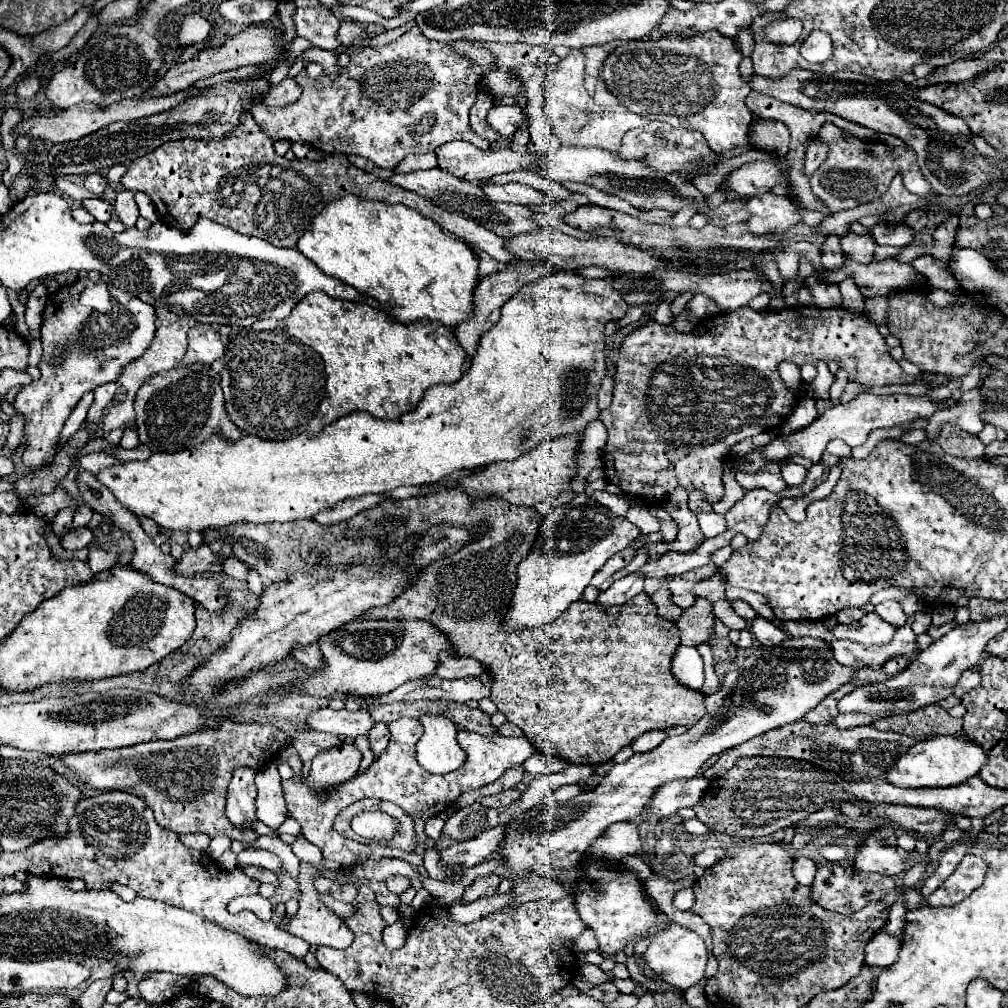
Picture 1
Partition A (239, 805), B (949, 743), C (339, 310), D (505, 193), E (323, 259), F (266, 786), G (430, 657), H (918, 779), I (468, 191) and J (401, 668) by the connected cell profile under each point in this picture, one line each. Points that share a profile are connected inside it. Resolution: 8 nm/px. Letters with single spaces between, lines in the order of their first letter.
A
B H
C
D
E
F
G J
I

